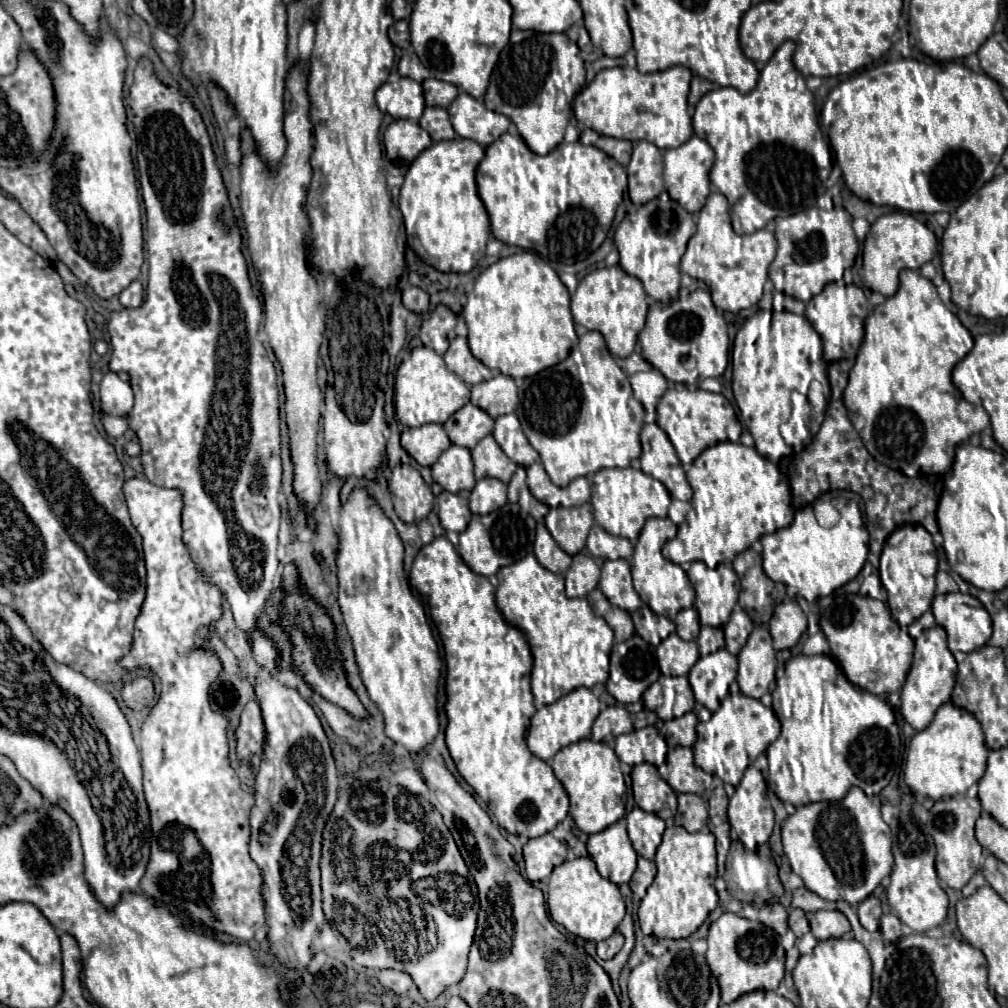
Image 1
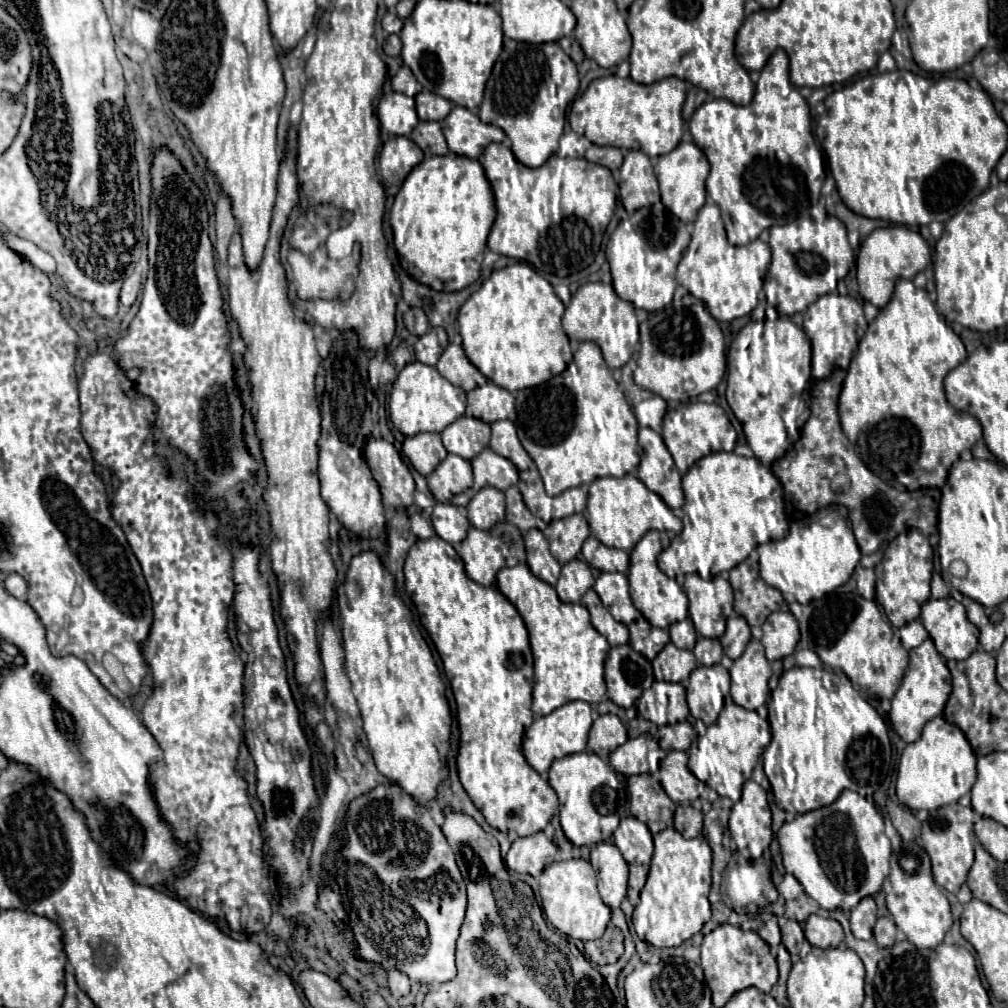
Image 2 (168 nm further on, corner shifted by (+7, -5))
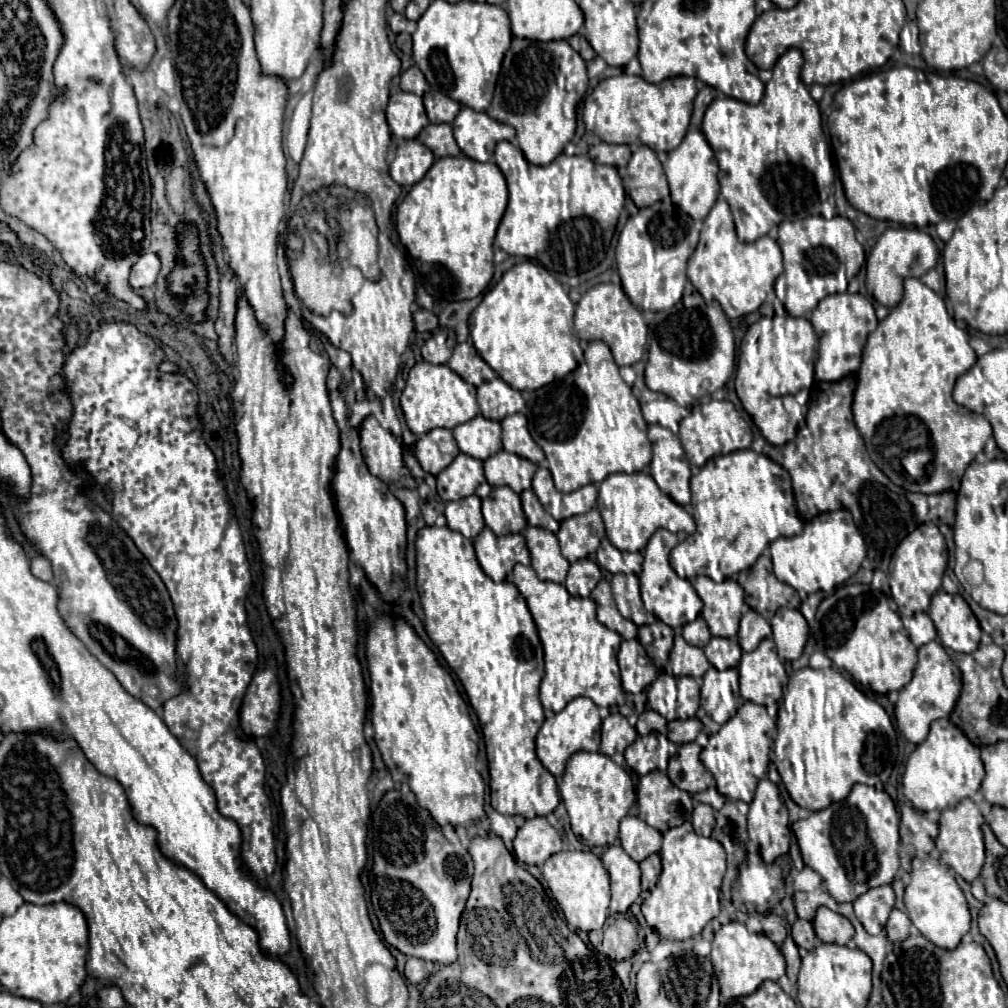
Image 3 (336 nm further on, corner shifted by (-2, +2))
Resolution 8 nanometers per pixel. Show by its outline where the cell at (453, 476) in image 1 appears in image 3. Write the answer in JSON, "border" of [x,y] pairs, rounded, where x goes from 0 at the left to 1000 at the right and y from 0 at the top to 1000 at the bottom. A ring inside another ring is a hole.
{"border":[[[456,449],[446,463],[442,463],[435,473],[435,491],[440,497],[454,497],[472,487],[476,479],[480,479],[478,457],[470,455],[462,449]]]}

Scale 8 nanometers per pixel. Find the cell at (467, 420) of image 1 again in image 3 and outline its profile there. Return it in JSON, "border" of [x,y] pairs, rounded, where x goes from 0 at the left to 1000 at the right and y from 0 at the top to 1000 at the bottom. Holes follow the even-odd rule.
{"border":[[[472,412],[470,416],[452,422],[448,428],[450,428],[450,436],[454,438],[456,447],[470,455],[480,457],[498,445],[496,420],[482,416],[478,412]]]}

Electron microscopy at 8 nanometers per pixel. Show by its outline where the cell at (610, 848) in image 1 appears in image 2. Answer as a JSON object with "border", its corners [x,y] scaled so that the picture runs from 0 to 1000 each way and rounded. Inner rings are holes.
{"border":[[[594,835],[586,841],[586,859],[592,865],[594,889],[604,901],[614,901],[622,887],[622,855],[610,837]]]}

